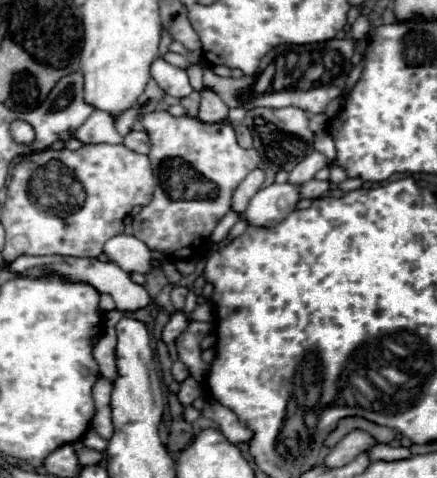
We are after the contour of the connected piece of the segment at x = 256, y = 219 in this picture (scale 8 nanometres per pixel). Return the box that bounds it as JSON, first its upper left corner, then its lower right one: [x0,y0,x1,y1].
[240,184,298,228]

